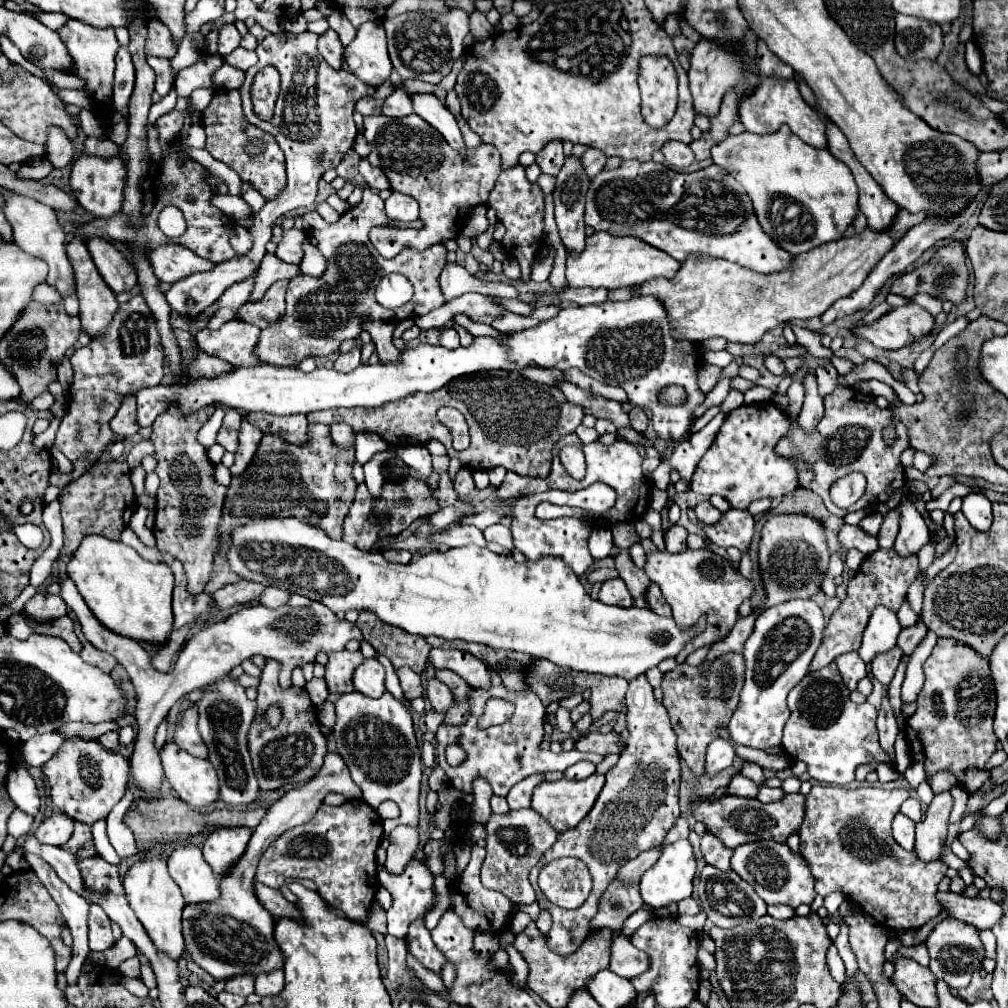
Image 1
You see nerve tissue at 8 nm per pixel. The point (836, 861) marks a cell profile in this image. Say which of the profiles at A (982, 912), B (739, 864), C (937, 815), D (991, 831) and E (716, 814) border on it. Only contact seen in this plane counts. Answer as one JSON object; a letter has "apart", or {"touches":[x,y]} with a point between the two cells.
{"A":{"touches":[938,900]},"B":{"touches":[810,871]},"C":{"touches":[924,861]},"D":"apart","E":{"touches":[803,814]}}

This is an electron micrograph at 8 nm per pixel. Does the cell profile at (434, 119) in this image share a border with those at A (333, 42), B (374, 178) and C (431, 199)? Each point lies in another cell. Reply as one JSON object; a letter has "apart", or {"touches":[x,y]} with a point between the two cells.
{"A":"apart","B":"apart","C":{"touches":[440,134]}}

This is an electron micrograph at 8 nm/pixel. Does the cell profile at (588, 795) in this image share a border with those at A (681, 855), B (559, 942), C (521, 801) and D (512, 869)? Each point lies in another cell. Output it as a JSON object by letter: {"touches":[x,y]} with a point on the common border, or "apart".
{"A":"apart","B":{"touches":[589,810]},"C":{"touches":[533,790]},"D":{"touches":[544,819]}}

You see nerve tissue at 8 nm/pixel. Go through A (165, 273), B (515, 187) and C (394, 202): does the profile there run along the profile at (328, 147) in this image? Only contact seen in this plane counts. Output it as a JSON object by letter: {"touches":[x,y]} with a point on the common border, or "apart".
{"A":{"touches":[194,273]},"B":"apart","C":"apart"}

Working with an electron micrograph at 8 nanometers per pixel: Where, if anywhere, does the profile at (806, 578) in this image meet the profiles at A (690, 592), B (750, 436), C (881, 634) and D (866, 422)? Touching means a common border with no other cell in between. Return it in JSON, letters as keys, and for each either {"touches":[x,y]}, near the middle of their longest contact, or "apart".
{"A":{"touches":[727,632]},"B":{"touches":[784,495]},"C":"apart","D":{"touches":[816,494]}}

